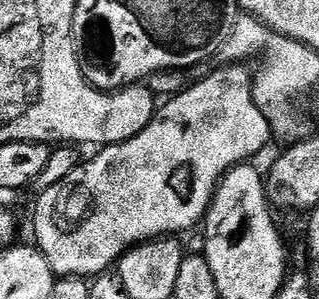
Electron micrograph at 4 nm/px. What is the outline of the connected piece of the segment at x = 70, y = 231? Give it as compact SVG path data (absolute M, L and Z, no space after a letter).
M229 64L226 66L226 68L215 69L214 72L210 74L210 76L203 77L202 80L198 82L198 84L191 85L190 88L186 90L186 92L179 93L178 96L174 98L174 100L169 100L166 102L166 104L162 103L160 107L158 107L153 117L153 121L150 122L150 124L148 124L146 128L142 132L140 132L140 134L138 134L138 136L136 136L135 138L131 138L130 140L128 140L127 142L123 142L122 144L111 144L102 147L100 151L98 151L101 153L99 153L98 156L91 157L90 160L82 166L82 168L77 168L74 170L74 172L67 173L66 176L58 182L58 184L53 184L50 186L50 188L43 189L41 192L41 197L39 197L37 200L37 205L35 205L33 208L33 236L35 239L37 239L34 240L35 246L47 258L47 262L51 266L51 270L53 271L54 277L60 278L63 276L79 276L82 278L92 278L94 276L99 276L102 272L110 271L110 269L112 269L114 265L116 265L118 261L120 261L121 257L124 256L130 248L135 248L137 247L137 245L145 243L146 240L169 238L172 237L174 234L181 234L177 232L185 232L188 230L188 228L195 227L196 224L198 227L198 225L200 225L205 219L205 214L209 208L209 204L212 202L212 198L216 193L216 188L220 183L221 179L224 178L224 176L228 174L228 172L232 170L232 168L235 167L237 164L244 164L246 162L252 161L254 159L252 156L259 155L260 152L268 146L269 139L271 139L272 136L275 136L275 129L273 125L270 124L269 117L266 116L264 110L257 105L257 99L253 96L254 83L254 73L252 71L249 73L248 70L245 69L244 66L241 64Z

